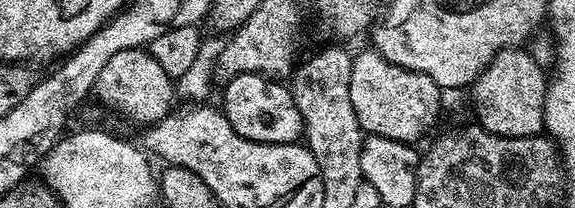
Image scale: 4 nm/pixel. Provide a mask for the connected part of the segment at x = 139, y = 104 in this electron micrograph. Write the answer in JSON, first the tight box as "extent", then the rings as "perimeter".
{"extent":[94,47,177,126],"perimeter":[[[147,47],[118,51],[98,75],[94,96],[139,126],[151,126],[164,119],[173,109],[172,100],[177,99],[173,77],[158,66]]]}

